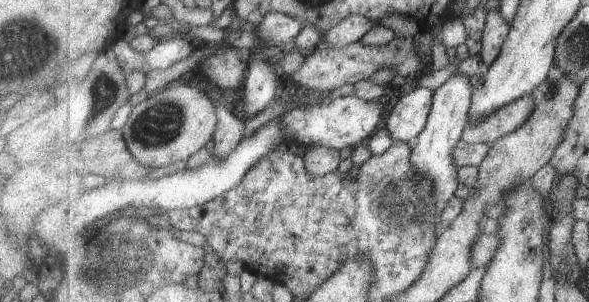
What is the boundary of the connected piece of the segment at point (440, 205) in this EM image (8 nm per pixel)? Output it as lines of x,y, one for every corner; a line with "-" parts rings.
456,73
444,85
435,89
433,106
425,129
417,137
412,148
411,161
414,169
424,177
434,181
434,197
436,199
436,219
440,219
448,201
456,196
461,185
458,181
458,165
454,161
454,150
460,144
462,133
466,131
470,121
470,110
473,106
474,85
468,75

